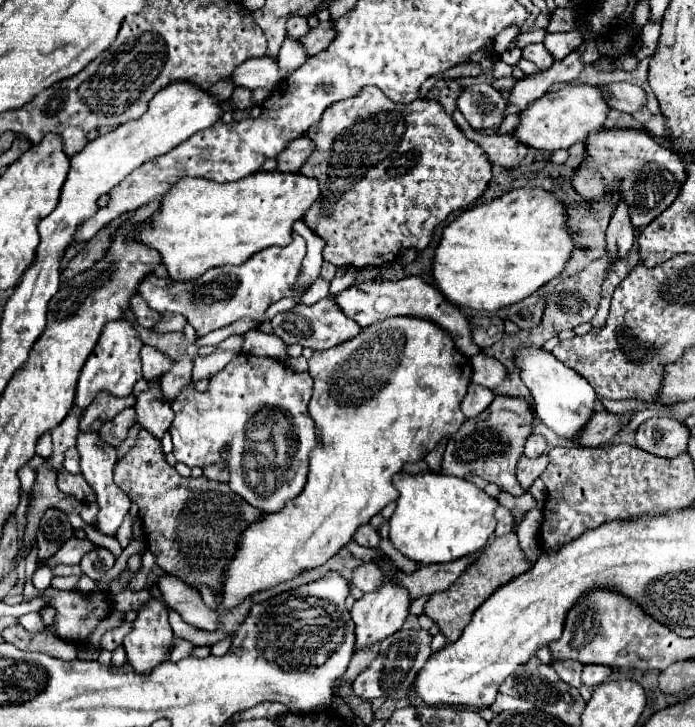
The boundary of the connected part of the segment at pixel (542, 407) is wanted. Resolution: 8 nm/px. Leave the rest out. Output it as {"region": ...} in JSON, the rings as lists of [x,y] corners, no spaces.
{"region":[[[522,346],[516,350],[516,362],[518,368],[522,370],[522,382],[530,388],[532,398],[534,398],[534,412],[536,416],[550,428],[554,430],[560,438],[574,442],[584,426],[590,422],[594,416],[594,402],[598,400],[592,386],[570,370],[566,364],[558,362],[550,352],[544,348],[534,348],[534,346]]]}

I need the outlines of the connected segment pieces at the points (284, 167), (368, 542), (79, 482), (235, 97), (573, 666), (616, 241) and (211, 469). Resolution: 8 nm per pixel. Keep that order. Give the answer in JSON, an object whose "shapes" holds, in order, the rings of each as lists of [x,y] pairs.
{"shapes":[[[[308,136],[296,138],[294,142],[290,142],[290,146],[286,146],[286,150],[276,158],[278,160],[278,170],[282,172],[298,172],[304,164],[306,158],[314,152],[314,142],[310,142]]],[[[364,524],[356,530],[354,534],[354,540],[362,546],[368,546],[368,548],[378,548],[378,542],[380,542],[380,536],[378,536],[378,530],[372,528],[370,524]]],[[[62,468],[62,474],[58,476],[58,488],[64,494],[70,494],[82,502],[94,502],[94,490],[90,490],[86,480],[82,476],[68,474],[64,468]]],[[[234,88],[232,92],[232,98],[230,98],[230,104],[232,108],[240,108],[240,110],[250,110],[254,104],[252,104],[252,90],[248,88]]],[[[552,660],[552,666],[554,666],[554,670],[558,672],[558,676],[560,676],[566,684],[570,684],[570,686],[574,686],[574,688],[580,688],[580,686],[582,686],[582,680],[580,680],[582,668],[584,668],[582,664],[570,662],[570,660],[566,660],[566,662]]],[[[618,200],[616,212],[610,220],[608,226],[608,252],[612,254],[612,258],[624,258],[626,252],[632,248],[634,244],[634,228],[630,222],[630,208],[628,202]]],[[[218,462],[218,464],[210,464],[204,468],[204,476],[210,480],[220,480],[220,482],[228,482],[228,468],[226,462]]]]}

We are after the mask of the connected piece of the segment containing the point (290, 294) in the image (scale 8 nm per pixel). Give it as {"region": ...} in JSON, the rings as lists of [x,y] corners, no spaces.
{"region":[[[294,234],[292,244],[280,248],[272,246],[250,256],[240,266],[218,266],[206,270],[196,280],[174,282],[170,278],[156,278],[150,274],[138,288],[138,294],[156,312],[178,312],[188,318],[198,336],[206,336],[212,330],[224,328],[236,320],[252,318],[258,322],[266,320],[266,310],[280,298],[302,298],[304,290],[296,290],[296,282],[306,256],[304,238]]]}

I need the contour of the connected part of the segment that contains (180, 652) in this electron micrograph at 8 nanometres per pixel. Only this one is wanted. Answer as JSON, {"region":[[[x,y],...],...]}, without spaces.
{"region":[[[176,636],[176,638],[174,638],[174,646],[172,646],[172,650],[170,650],[170,662],[178,662],[178,660],[182,660],[182,658],[192,656],[194,648],[196,648],[196,646],[194,646],[192,642]]]}

